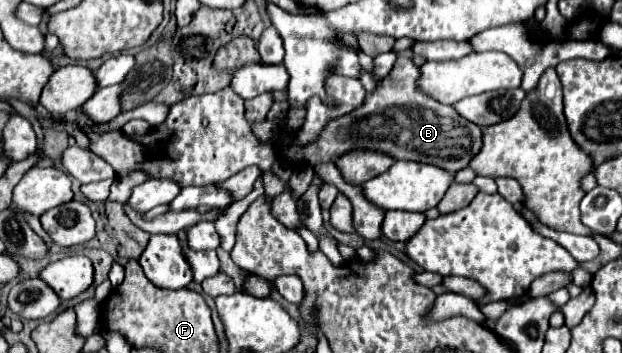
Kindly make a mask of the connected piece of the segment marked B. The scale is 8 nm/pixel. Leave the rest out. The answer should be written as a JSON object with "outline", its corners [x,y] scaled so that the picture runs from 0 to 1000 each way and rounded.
{"outline":[[[659,139],[640,150],[627,210],[608,227],[598,261],[588,261],[585,295],[531,340],[505,402],[466,414],[463,448],[489,470],[508,470],[514,459],[537,459],[563,425],[601,425],[633,453],[695,465],[727,493],[749,476],[775,414],[775,363],[746,340],[727,300],[682,272],[669,249],[672,193],[662,181],[662,164]]]}

